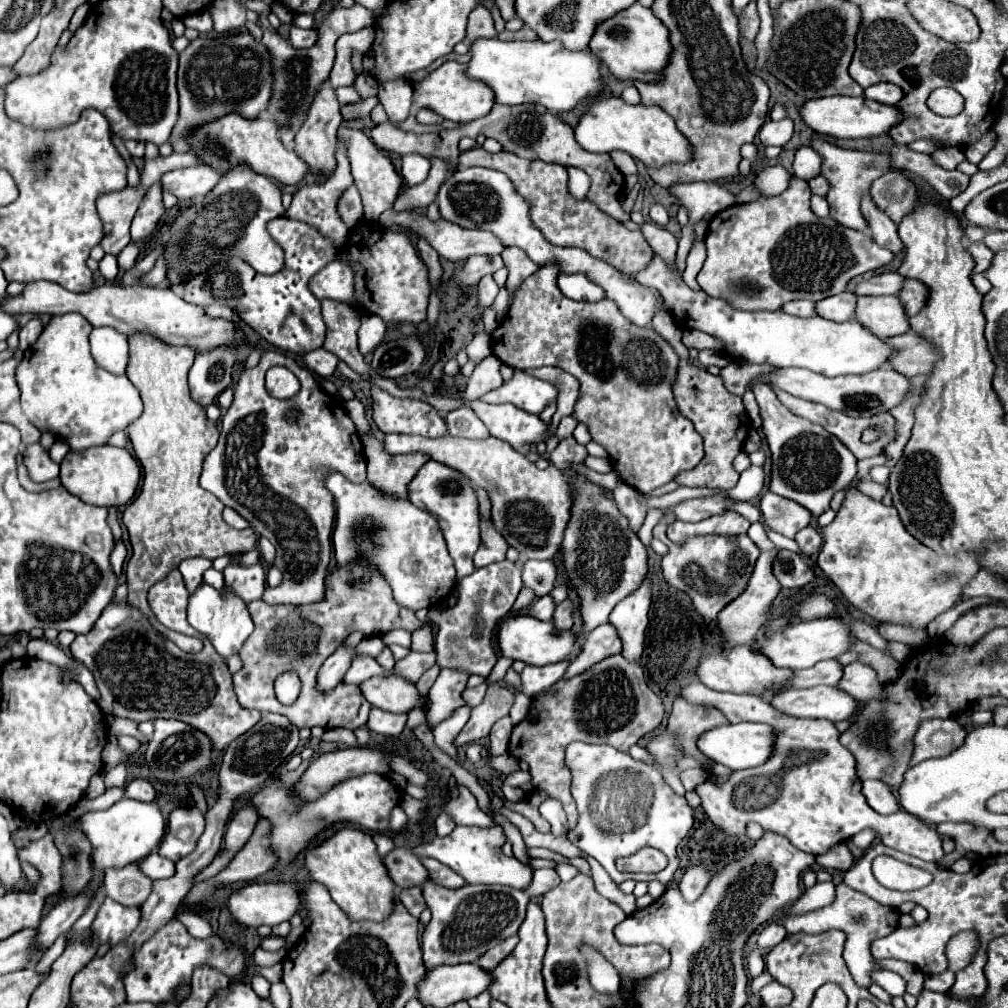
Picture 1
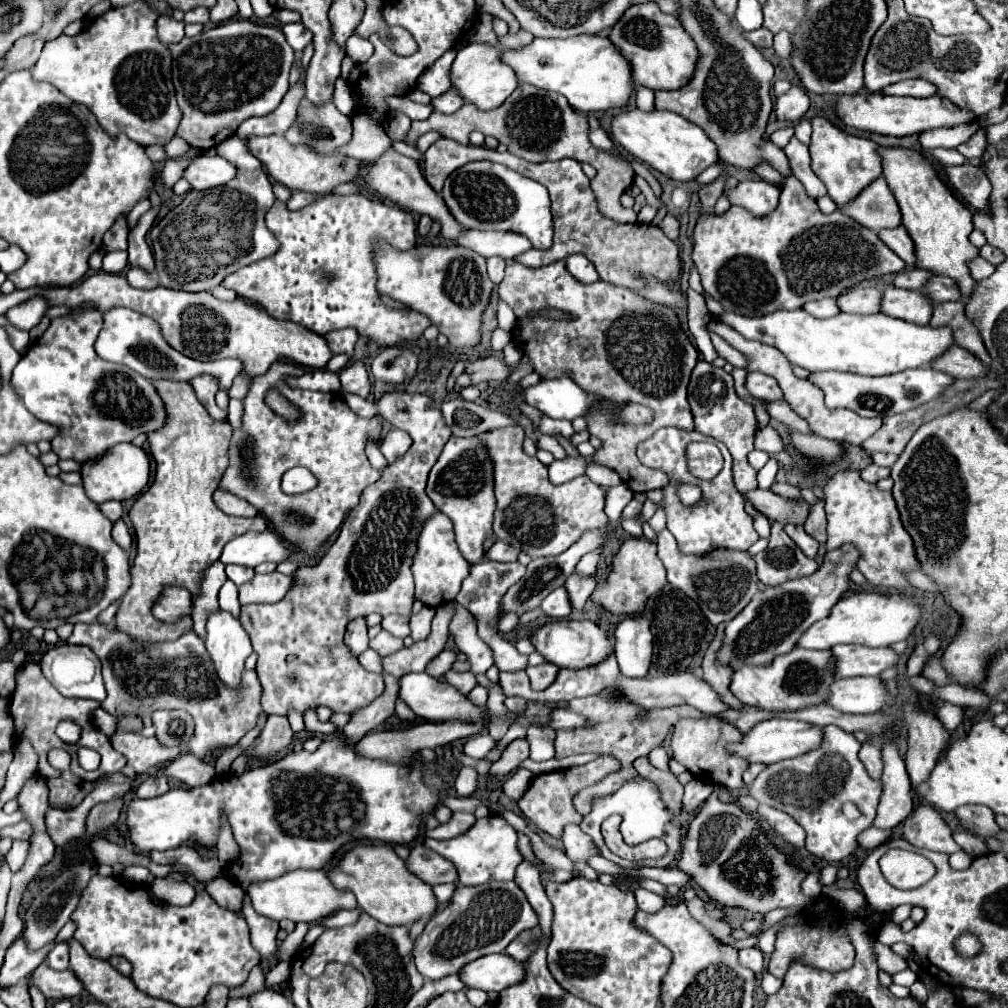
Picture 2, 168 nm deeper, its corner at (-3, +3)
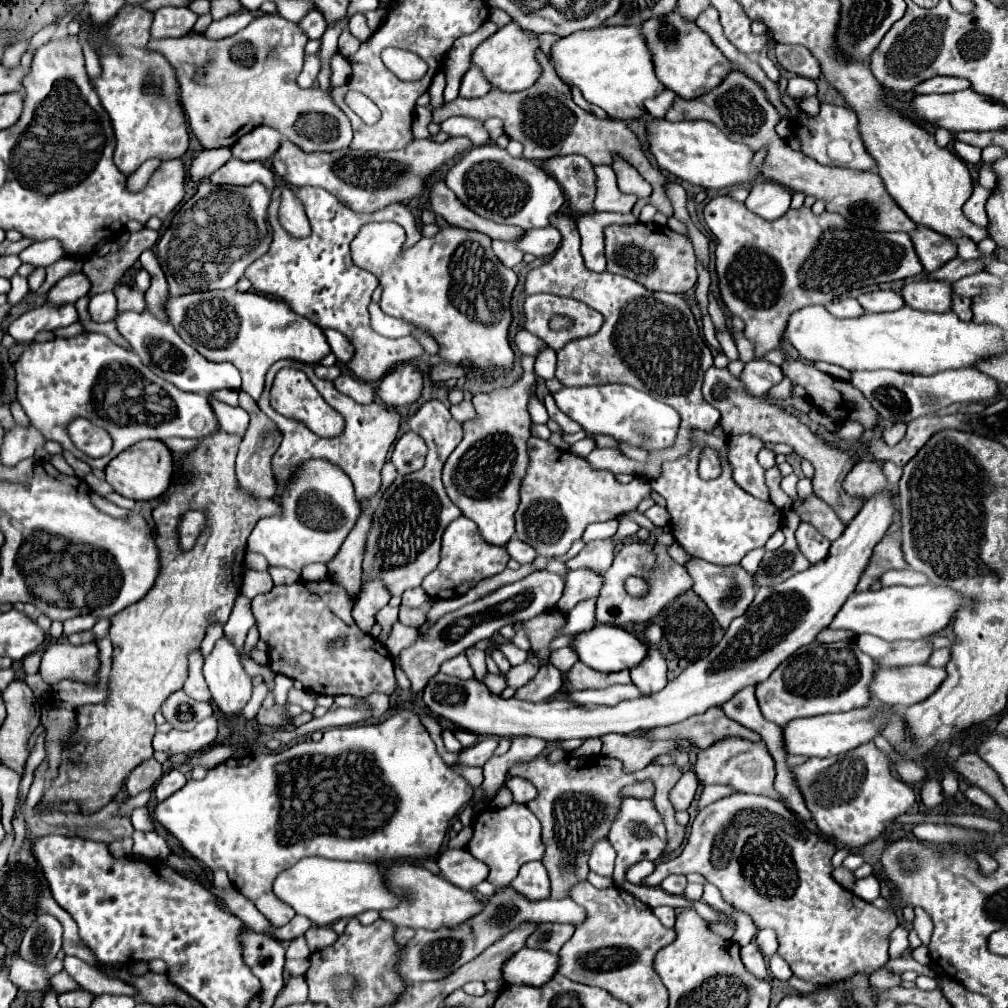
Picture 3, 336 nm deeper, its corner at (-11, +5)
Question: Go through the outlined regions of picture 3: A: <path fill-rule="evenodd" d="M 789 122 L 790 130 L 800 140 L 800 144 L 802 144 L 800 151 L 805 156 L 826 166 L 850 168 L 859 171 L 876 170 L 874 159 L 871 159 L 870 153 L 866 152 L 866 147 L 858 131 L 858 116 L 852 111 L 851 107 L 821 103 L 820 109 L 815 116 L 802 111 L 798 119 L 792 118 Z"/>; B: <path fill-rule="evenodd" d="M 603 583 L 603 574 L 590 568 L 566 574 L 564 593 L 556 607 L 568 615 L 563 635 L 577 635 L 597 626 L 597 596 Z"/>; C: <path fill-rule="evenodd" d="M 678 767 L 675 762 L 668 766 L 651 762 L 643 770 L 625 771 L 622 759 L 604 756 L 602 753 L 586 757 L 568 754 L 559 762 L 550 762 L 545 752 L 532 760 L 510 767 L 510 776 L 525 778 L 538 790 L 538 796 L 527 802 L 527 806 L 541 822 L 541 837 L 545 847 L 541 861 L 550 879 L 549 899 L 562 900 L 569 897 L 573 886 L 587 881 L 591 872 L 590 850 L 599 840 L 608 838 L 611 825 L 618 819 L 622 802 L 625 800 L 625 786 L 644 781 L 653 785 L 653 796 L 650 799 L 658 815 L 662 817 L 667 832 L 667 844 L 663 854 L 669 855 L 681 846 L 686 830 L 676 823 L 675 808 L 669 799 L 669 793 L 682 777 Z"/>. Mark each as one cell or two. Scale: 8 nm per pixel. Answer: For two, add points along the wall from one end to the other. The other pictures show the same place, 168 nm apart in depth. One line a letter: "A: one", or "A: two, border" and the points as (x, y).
A: one
B: two, border (596, 597), (582, 599), (567, 612)
C: one

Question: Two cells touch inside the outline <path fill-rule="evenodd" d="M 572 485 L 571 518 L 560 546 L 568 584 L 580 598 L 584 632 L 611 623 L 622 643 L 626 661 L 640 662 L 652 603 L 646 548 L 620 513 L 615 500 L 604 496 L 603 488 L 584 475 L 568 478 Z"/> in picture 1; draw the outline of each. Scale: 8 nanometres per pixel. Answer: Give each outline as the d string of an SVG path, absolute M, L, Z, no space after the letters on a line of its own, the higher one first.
M584 475L568 478L572 485L571 518L560 546L568 584L580 598L584 632L610 623L610 614L619 602L633 593L648 576L646 548L620 513L615 500L604 496L603 488Z
M644 578L640 586L633 592L623 598L615 606L610 614L610 623L615 627L617 635L622 643L621 655L626 661L640 662L644 651L644 642L646 640L646 630L650 625L650 608L652 603L652 590L650 578Z

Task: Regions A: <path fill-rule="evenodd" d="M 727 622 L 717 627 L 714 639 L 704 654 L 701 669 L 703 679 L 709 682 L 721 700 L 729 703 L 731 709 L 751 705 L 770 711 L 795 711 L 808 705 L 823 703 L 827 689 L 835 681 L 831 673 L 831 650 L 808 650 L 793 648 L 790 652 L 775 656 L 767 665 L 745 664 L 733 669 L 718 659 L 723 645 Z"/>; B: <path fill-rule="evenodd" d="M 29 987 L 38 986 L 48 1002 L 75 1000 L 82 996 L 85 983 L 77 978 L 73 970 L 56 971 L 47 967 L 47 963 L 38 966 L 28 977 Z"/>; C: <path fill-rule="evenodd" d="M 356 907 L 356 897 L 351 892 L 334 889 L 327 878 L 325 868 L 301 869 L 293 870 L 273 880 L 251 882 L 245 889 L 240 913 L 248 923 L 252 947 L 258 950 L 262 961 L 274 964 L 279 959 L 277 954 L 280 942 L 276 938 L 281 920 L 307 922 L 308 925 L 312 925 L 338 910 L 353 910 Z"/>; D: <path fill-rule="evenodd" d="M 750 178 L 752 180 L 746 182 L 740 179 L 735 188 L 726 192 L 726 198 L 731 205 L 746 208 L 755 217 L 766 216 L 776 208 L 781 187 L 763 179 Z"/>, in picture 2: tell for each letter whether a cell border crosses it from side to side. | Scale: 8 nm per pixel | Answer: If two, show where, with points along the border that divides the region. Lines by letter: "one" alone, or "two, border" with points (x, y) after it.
A: two, border (733, 669), (728, 689), (743, 704)
B: one
C: two, border (245, 897), (256, 912), (278, 922)
D: one

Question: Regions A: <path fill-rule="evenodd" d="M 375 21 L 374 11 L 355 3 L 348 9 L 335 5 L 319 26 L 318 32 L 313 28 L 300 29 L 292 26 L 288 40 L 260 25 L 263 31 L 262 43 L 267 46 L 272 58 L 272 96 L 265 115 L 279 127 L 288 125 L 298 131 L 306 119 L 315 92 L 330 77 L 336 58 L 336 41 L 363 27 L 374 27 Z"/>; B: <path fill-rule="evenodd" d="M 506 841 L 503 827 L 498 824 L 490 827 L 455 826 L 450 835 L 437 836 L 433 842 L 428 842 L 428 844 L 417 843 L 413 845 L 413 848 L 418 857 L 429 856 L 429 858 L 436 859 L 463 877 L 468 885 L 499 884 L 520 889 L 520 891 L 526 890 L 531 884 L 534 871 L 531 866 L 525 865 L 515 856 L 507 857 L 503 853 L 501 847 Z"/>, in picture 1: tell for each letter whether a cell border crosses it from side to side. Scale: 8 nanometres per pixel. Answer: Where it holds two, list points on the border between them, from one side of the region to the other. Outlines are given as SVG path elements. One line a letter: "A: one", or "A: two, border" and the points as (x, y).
A: two, border (318, 32), (316, 41), (311, 46), (305, 48), (296, 48), (287, 41)
B: one

